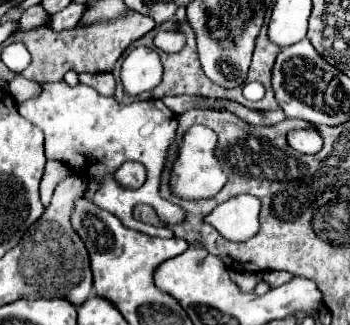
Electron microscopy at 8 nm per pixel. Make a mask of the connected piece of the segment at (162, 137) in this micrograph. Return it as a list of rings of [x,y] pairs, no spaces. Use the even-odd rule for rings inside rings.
[[[61,80],[43,84],[41,96],[17,104],[17,110],[23,118],[27,118],[45,132],[45,156],[49,160],[65,162],[73,166],[77,174],[101,180],[101,188],[93,196],[93,202],[99,208],[115,214],[127,228],[159,238],[173,236],[167,226],[155,228],[151,224],[141,224],[133,218],[133,208],[137,204],[157,204],[161,200],[161,174],[177,132],[177,114],[169,110],[161,100],[119,104],[115,98],[101,96],[91,86],[77,84],[71,88]],[[127,160],[141,162],[147,168],[147,180],[137,190],[123,188],[111,178],[111,172]]]

